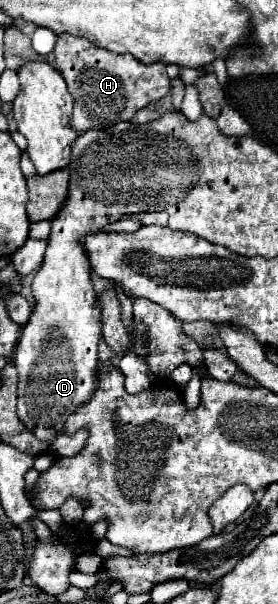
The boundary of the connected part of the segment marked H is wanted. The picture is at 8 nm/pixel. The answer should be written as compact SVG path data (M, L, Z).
M64 33L56 41L54 57L54 67L62 73L68 83L68 91L74 95L72 125L78 133L108 129L120 121L130 121L138 109L166 97L170 91L170 79L162 63L142 65L130 55L114 55L96 47L88 39L76 39Z

